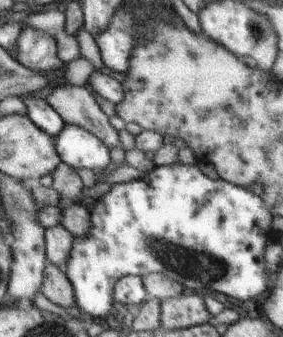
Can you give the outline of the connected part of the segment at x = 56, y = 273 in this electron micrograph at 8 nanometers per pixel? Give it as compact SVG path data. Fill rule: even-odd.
M46 263L41 292L52 303L56 303L60 307L72 307L76 305L70 280L66 277L64 270L54 265L54 263Z

